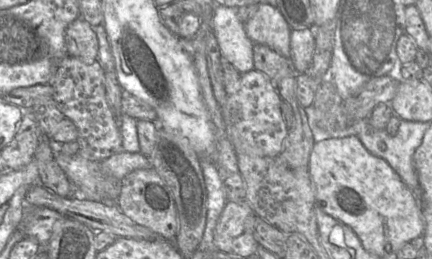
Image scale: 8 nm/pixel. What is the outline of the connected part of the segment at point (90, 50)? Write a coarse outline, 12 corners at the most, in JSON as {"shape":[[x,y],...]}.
{"shape":[[81,17],[65,32],[67,54],[98,62],[95,30]]}

